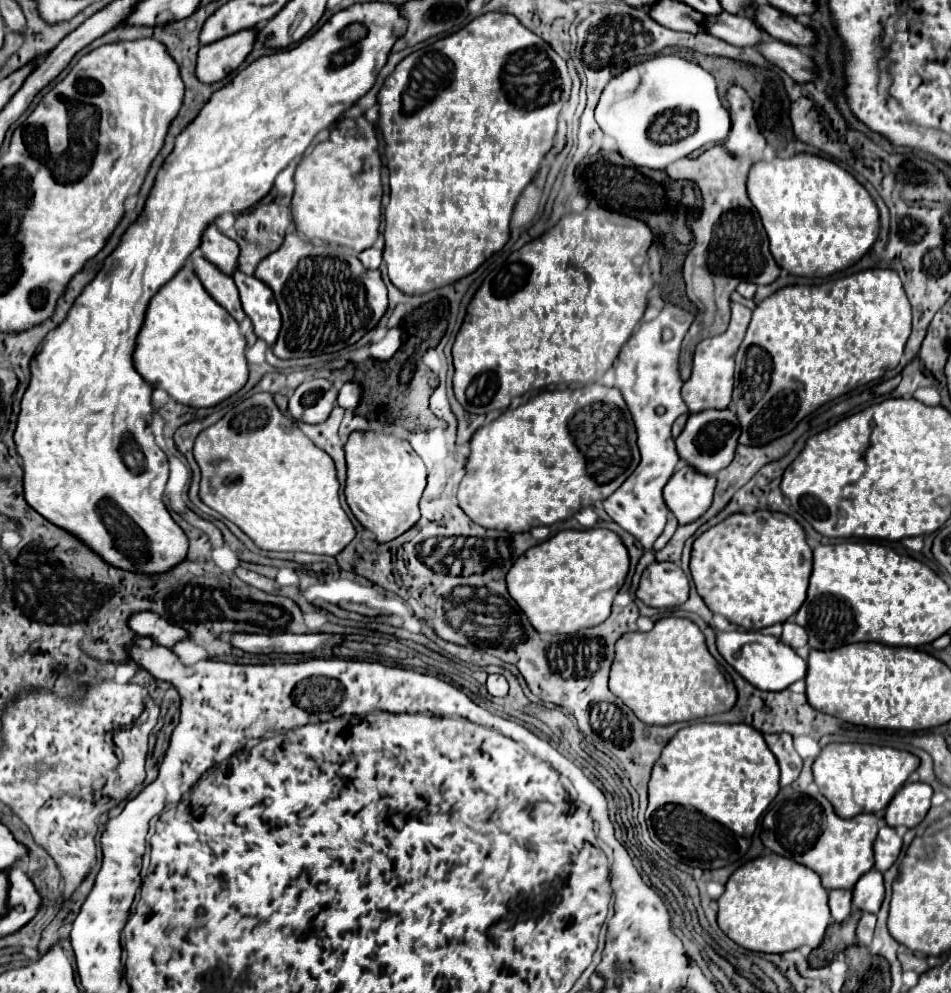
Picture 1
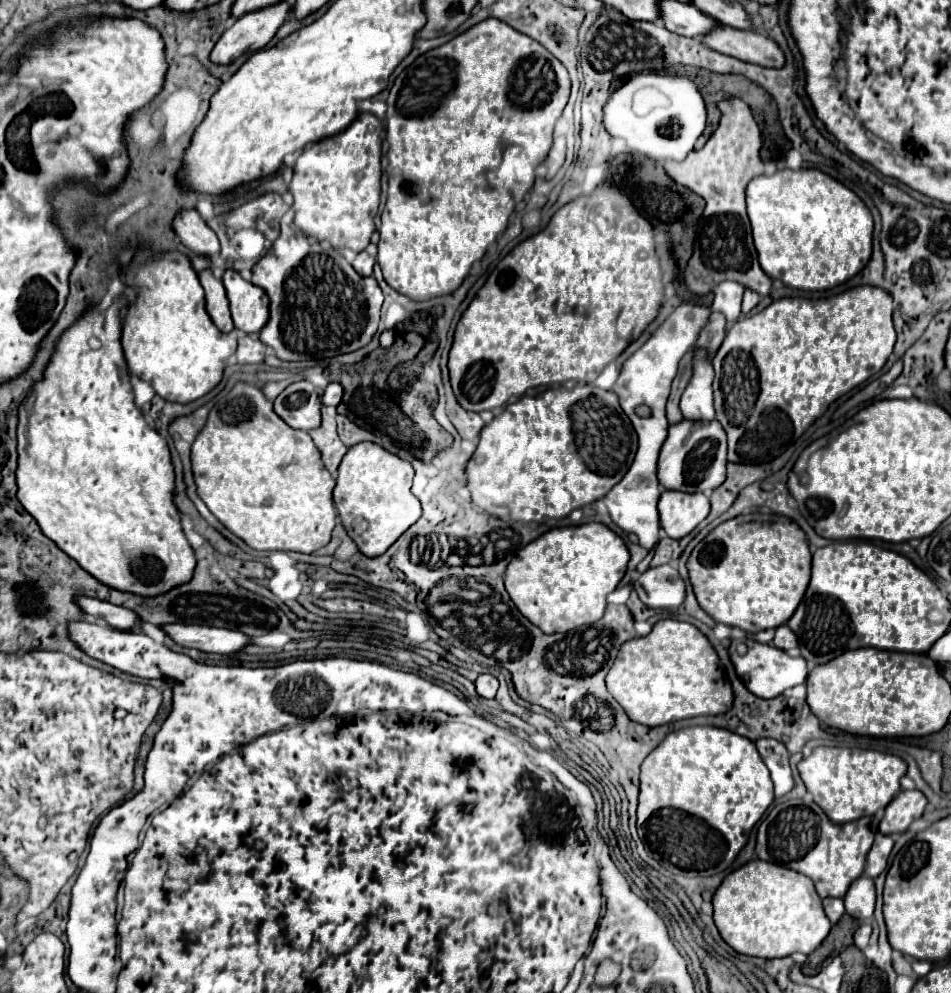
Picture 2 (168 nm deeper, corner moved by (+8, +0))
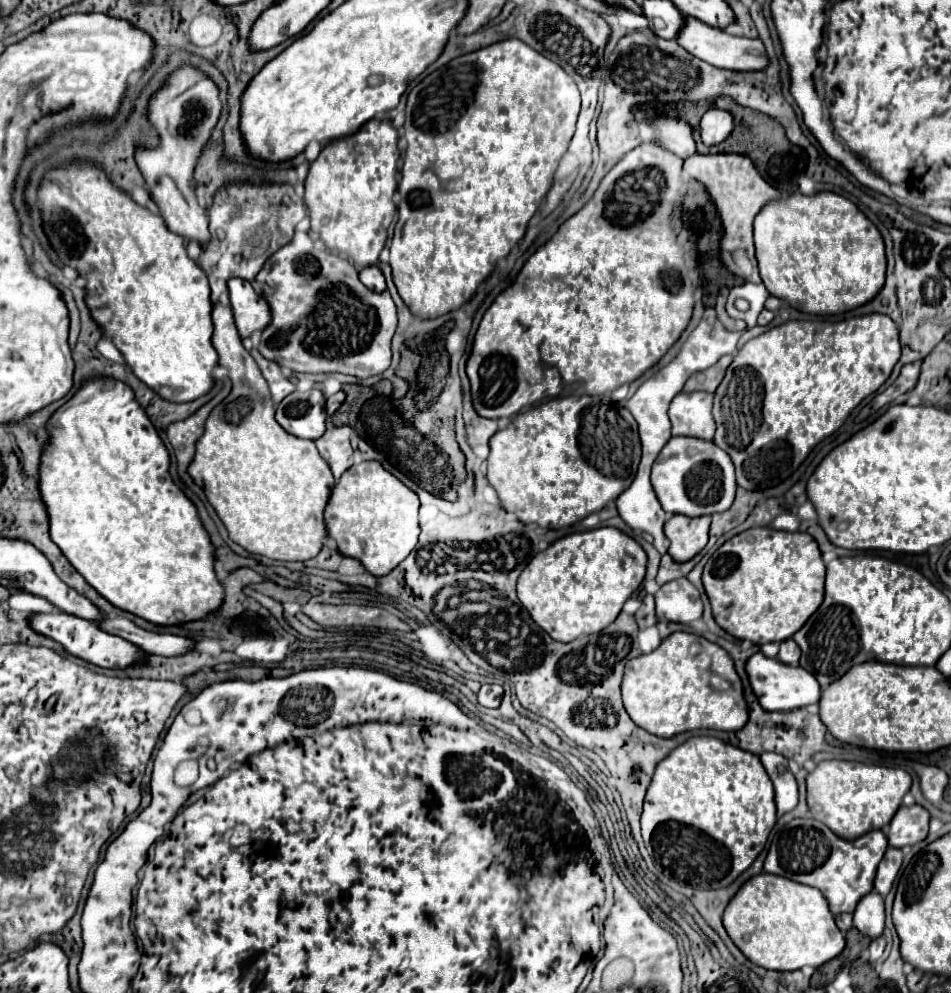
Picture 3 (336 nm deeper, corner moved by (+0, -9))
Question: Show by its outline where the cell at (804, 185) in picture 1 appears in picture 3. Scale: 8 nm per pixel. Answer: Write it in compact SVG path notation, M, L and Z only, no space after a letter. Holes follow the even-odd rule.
M821 191L813 197L793 193L783 201L767 203L755 217L755 247L761 279L767 291L801 313L841 315L871 301L885 285L885 243L877 227L845 197Z

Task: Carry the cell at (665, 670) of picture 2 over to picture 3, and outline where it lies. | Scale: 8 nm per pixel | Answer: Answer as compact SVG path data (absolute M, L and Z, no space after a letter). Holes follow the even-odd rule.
M673 633L653 653L631 659L621 689L623 705L635 725L665 739L693 729L737 731L749 717L733 659L716 643L691 633Z

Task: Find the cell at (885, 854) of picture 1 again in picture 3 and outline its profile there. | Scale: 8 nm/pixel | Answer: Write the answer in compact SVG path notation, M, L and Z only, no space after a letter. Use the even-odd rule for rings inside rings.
M889 847L885 857L881 859L879 863L879 869L877 869L877 877L875 877L875 891L879 895L887 895L891 891L891 885L899 873L899 867L901 867L901 861L903 861L903 853L901 849L895 849L895 847Z

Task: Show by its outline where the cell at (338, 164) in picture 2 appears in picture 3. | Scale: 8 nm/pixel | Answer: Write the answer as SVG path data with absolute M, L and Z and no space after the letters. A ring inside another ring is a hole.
M371 119L353 137L343 137L341 141L327 143L319 157L311 163L309 175L305 179L305 205L309 209L311 229L329 249L339 249L341 253L347 253L359 267L369 267L377 263L395 216L393 193L397 189L397 139L399 133L389 119Z

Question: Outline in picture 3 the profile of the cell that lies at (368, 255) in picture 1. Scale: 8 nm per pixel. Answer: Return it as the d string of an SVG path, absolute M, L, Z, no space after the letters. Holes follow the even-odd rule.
M371 265L371 267L361 269L359 271L359 279L361 279L361 283L365 287L369 287L369 289L373 289L377 293L385 291L385 277L383 277L383 273L381 273L381 269L377 265Z

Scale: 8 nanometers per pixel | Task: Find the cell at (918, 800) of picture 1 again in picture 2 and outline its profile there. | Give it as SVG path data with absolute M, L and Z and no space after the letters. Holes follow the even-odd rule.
M901 790L895 798L887 804L885 816L879 822L881 834L905 832L913 820L917 820L927 806L927 798L919 790Z

